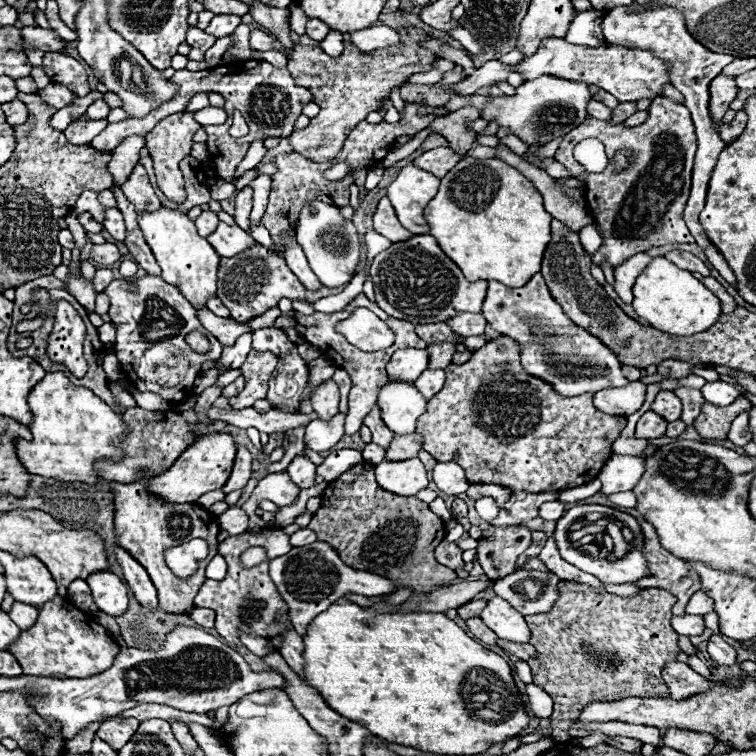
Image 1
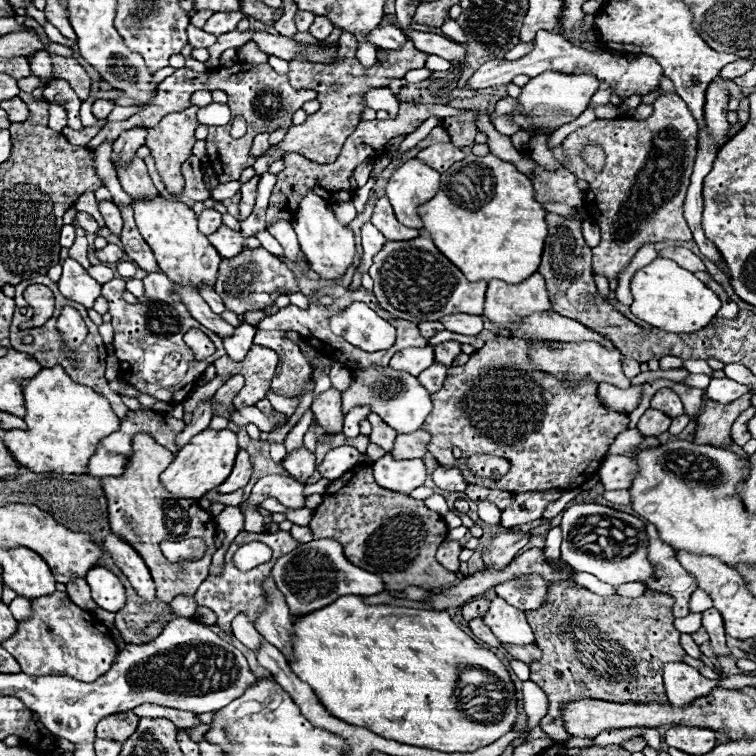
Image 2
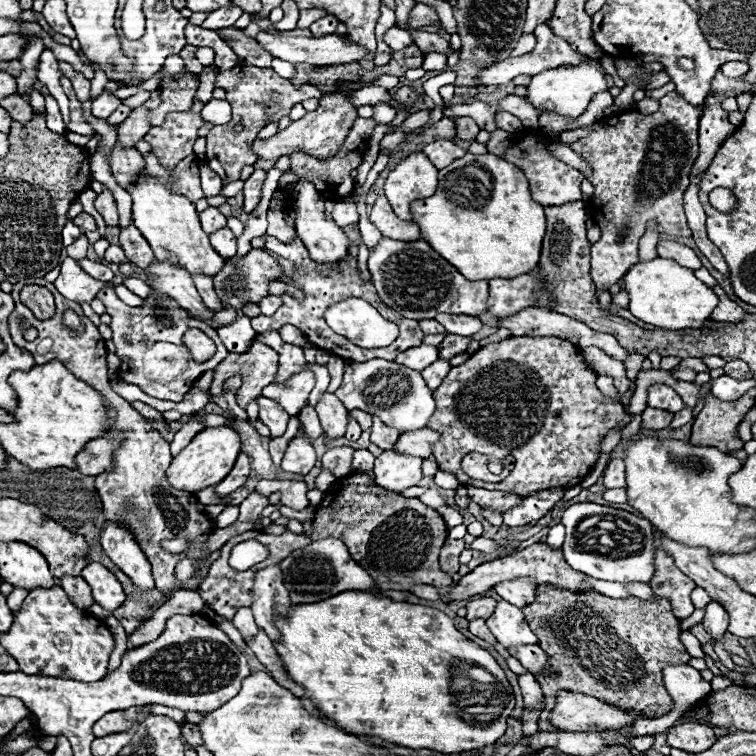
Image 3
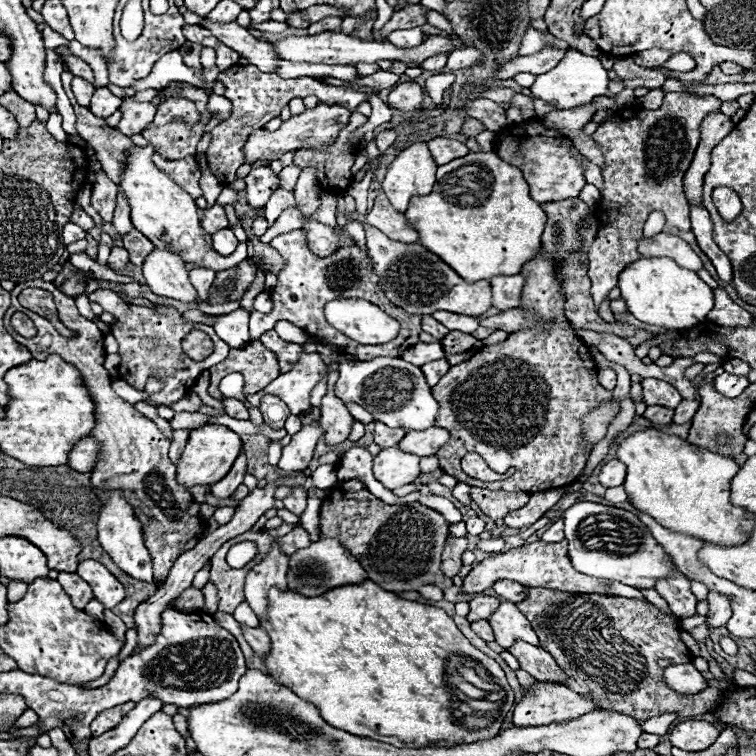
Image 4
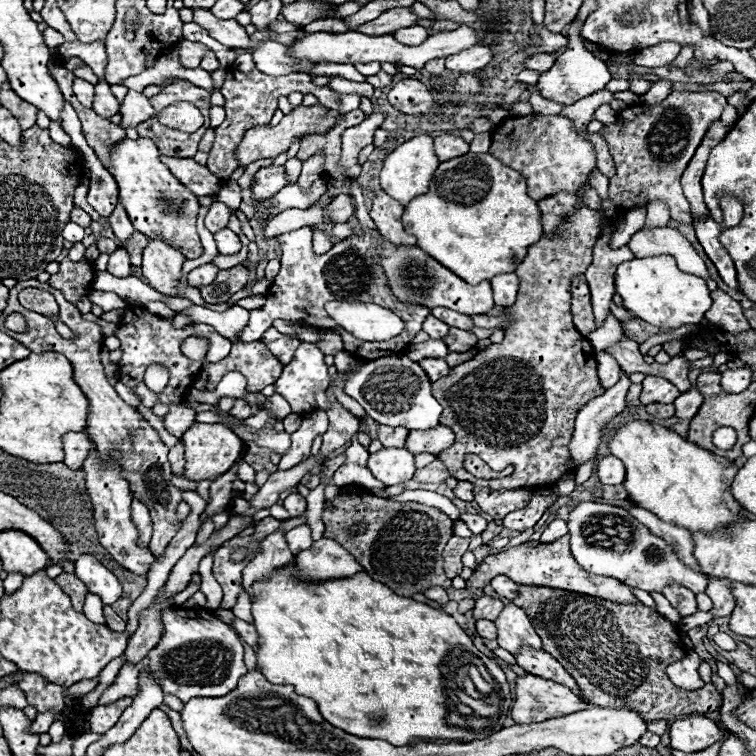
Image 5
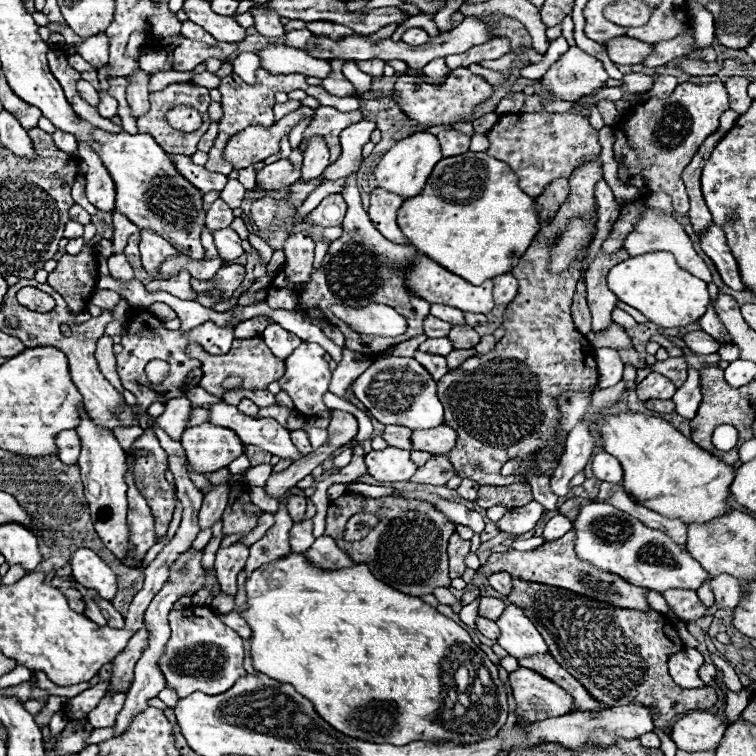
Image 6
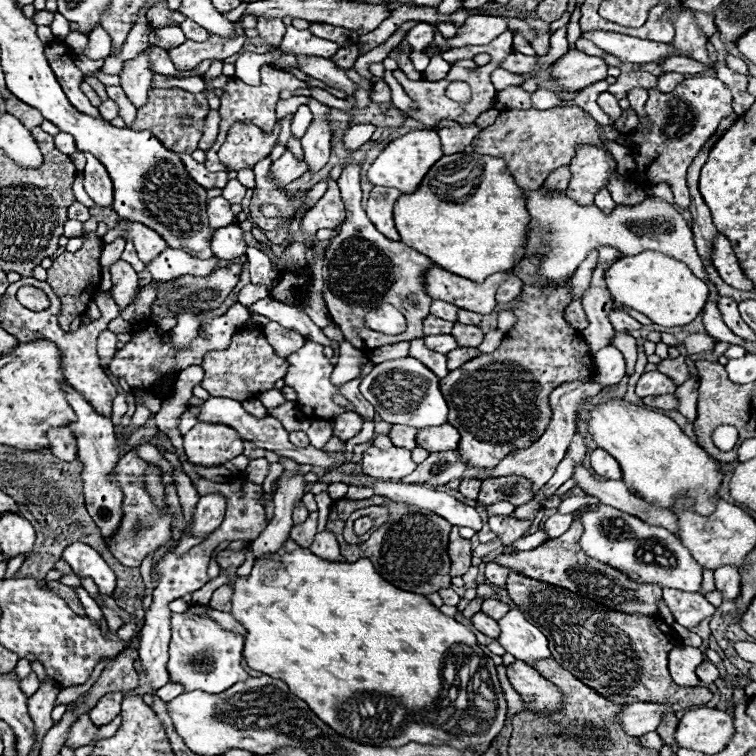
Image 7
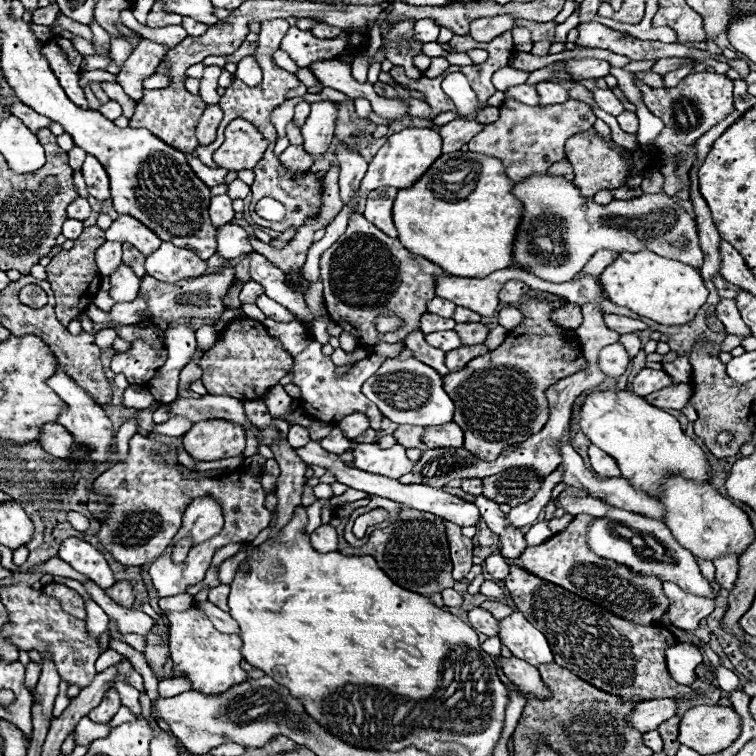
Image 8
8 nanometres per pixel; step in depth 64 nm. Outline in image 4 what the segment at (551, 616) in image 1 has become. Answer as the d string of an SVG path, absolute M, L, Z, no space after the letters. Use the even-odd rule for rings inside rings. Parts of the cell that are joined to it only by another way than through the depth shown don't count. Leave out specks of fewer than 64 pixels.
M530 588L528 598L518 604L524 616L530 620L534 632L540 638L540 646L546 648L556 660L556 664L566 672L566 686L590 696L600 708L626 712L636 720L648 720L666 712L676 712L678 716L698 716L712 712L720 704L720 690L708 687L698 696L682 698L672 692L662 676L662 670L670 664L690 662L690 652L680 640L680 622L654 604L636 598L612 598L602 594L574 594L550 588Z

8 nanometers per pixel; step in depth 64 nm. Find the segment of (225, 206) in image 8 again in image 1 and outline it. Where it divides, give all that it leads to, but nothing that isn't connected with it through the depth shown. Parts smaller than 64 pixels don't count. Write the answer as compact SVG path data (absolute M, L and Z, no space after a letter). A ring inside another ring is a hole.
M204 210L198 218L196 218L196 228L198 228L198 234L200 236L210 236L210 232L214 232L214 228L218 226L218 218L216 218L216 212L212 210Z

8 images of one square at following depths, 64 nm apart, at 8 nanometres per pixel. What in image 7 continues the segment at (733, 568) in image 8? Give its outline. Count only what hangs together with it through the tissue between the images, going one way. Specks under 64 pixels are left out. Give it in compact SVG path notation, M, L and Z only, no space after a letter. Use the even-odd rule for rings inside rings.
M722 566L714 572L716 590L722 594L724 600L736 602L740 596L740 574L732 566Z

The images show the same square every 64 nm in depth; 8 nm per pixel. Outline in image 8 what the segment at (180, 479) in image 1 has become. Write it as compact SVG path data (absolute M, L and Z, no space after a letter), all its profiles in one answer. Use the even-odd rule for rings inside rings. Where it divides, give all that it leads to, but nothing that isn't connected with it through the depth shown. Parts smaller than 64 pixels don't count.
M202 420L184 434L182 442L194 460L212 462L242 454L246 434L238 424L226 420Z

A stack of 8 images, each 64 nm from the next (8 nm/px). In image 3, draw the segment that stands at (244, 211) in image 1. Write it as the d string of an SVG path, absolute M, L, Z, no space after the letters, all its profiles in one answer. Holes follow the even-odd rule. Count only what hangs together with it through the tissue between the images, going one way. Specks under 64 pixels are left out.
M254 170L254 174L244 182L244 212L250 214L256 204L260 202L260 194L262 194L262 184L264 184L266 172L264 170Z

